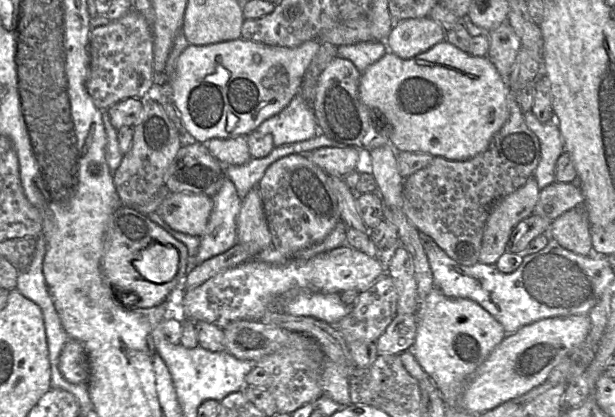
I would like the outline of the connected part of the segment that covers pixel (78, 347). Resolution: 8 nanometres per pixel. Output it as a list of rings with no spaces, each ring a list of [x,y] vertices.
[[[72,338],[68,339],[60,353],[58,367],[69,383],[88,386],[89,361],[81,342]]]

